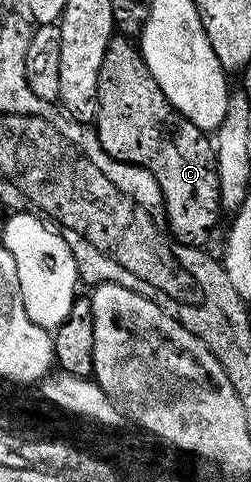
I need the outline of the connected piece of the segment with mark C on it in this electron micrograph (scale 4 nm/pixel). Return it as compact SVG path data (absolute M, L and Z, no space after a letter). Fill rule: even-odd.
M115 36L107 44L107 52L103 52L97 93L97 138L115 160L142 166L155 176L165 201L169 233L185 246L204 247L217 226L217 217L223 214L214 143L206 131L191 124L163 96L155 76L141 59L140 49L129 42L132 41L128 37Z

